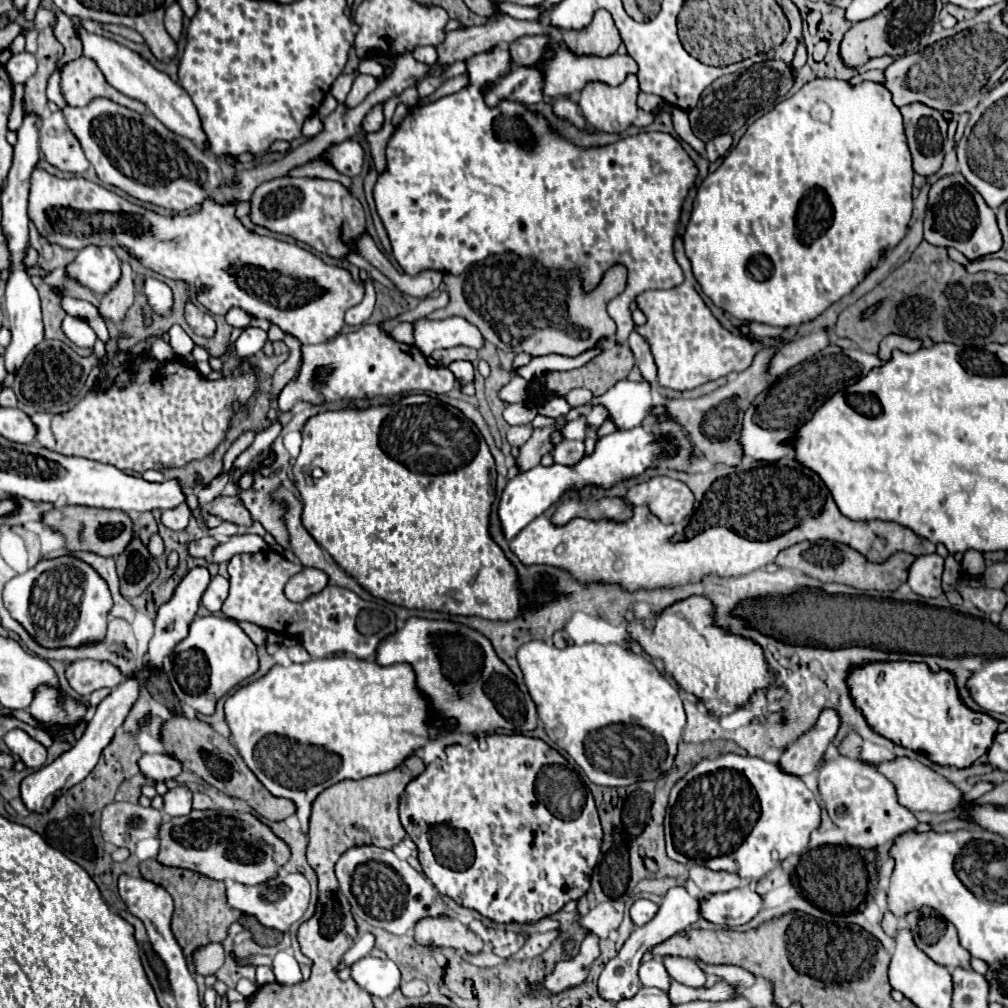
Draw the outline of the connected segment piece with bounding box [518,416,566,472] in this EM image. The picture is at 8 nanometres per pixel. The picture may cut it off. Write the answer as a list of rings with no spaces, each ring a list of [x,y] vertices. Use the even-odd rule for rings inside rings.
[[[560,416],[556,420],[556,424],[552,424],[552,428],[534,428],[534,434],[532,438],[520,448],[520,456],[518,456],[518,462],[520,462],[520,470],[530,470],[534,466],[540,464],[540,458],[544,454],[550,454],[554,452],[554,442],[552,442],[552,434],[554,432],[562,432],[562,428],[566,426],[566,420],[564,416]]]

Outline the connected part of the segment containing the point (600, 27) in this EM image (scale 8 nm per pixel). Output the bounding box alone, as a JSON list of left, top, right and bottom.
[564,10,620,56]

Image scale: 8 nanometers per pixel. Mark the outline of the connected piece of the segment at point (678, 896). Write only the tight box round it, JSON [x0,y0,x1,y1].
[598,888,702,1002]

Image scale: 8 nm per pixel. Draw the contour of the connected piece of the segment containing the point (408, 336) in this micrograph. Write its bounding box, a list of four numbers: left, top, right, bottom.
[392,324,412,344]

